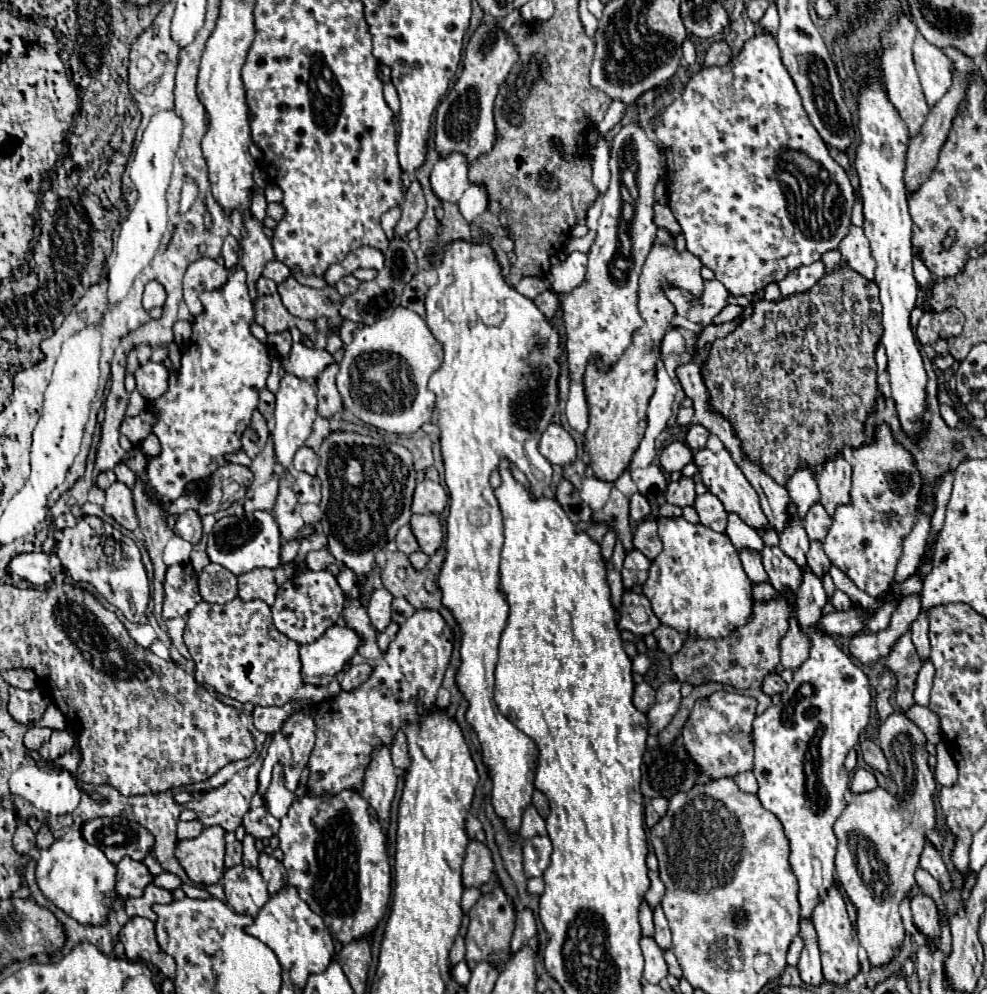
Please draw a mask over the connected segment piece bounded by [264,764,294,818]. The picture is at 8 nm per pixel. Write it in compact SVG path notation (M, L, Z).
M278 764L274 768L274 774L272 774L272 782L264 794L264 804L268 808L268 812L276 818L282 818L286 816L290 804L294 802L294 792L290 792L286 786L284 786L284 774L282 774L282 766Z

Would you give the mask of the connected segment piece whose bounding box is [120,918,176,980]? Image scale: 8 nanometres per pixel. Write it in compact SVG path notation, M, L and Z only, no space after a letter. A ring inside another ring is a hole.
M132 918L120 932L120 942L124 944L126 956L130 960L142 960L154 964L166 978L174 978L176 964L164 954L154 936L154 924L146 918Z

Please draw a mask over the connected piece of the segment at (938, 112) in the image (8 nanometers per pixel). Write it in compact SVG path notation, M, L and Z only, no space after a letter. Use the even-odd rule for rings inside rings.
M954 72L954 82L952 82L952 88L946 92L946 96L930 110L922 130L918 136L914 136L908 144L908 152L906 152L906 172L904 172L904 180L906 180L906 190L908 190L908 196L912 196L928 178L930 178L930 172L936 168L938 164L938 154L940 154L940 148L942 144L946 142L948 138L948 132L952 128L952 118L956 116L956 110L958 110L958 104L962 102L966 94L966 82L964 82L964 76L962 74L956 74Z

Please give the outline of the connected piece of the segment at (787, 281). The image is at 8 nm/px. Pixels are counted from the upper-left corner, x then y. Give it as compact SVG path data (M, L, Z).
M822 260L810 264L810 266L802 266L794 272L790 272L784 280L780 280L780 294L786 298L790 294L796 292L806 292L810 290L818 280L822 280L822 276L826 276L826 266Z

